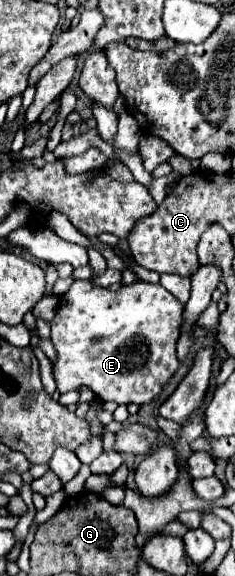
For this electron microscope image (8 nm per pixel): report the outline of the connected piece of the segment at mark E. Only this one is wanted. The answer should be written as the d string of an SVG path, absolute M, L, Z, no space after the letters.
M75 281L71 289L61 295L59 309L51 321L51 341L57 351L53 363L53 377L59 393L71 389L89 387L103 401L115 403L149 403L167 383L167 379L177 371L179 359L175 355L175 345L179 339L183 303L161 285L147 281L135 281L131 285L121 285L117 291L95 287L89 281Z

